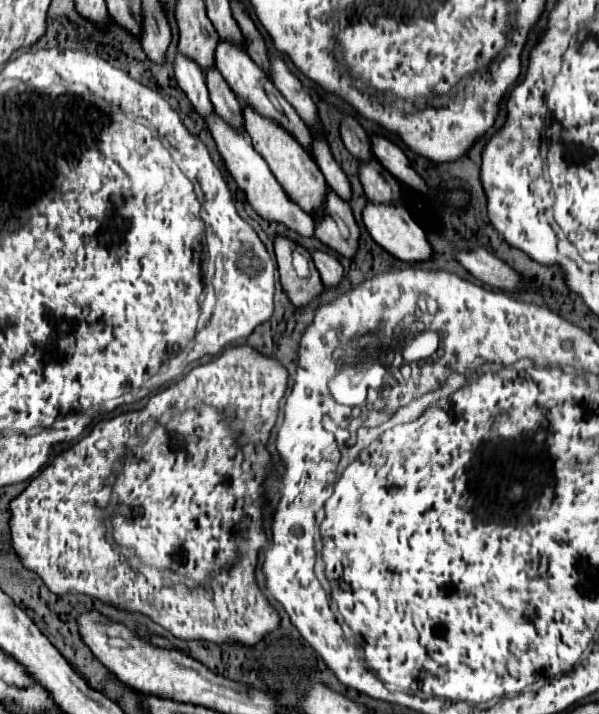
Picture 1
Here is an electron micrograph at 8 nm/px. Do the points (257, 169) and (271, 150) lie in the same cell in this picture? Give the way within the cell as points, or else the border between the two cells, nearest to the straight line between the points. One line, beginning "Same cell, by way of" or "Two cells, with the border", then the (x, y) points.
Two cells, with the border (245, 131), (247, 137), (252, 141), (254, 150), (264, 158), (280, 186), (298, 206)

